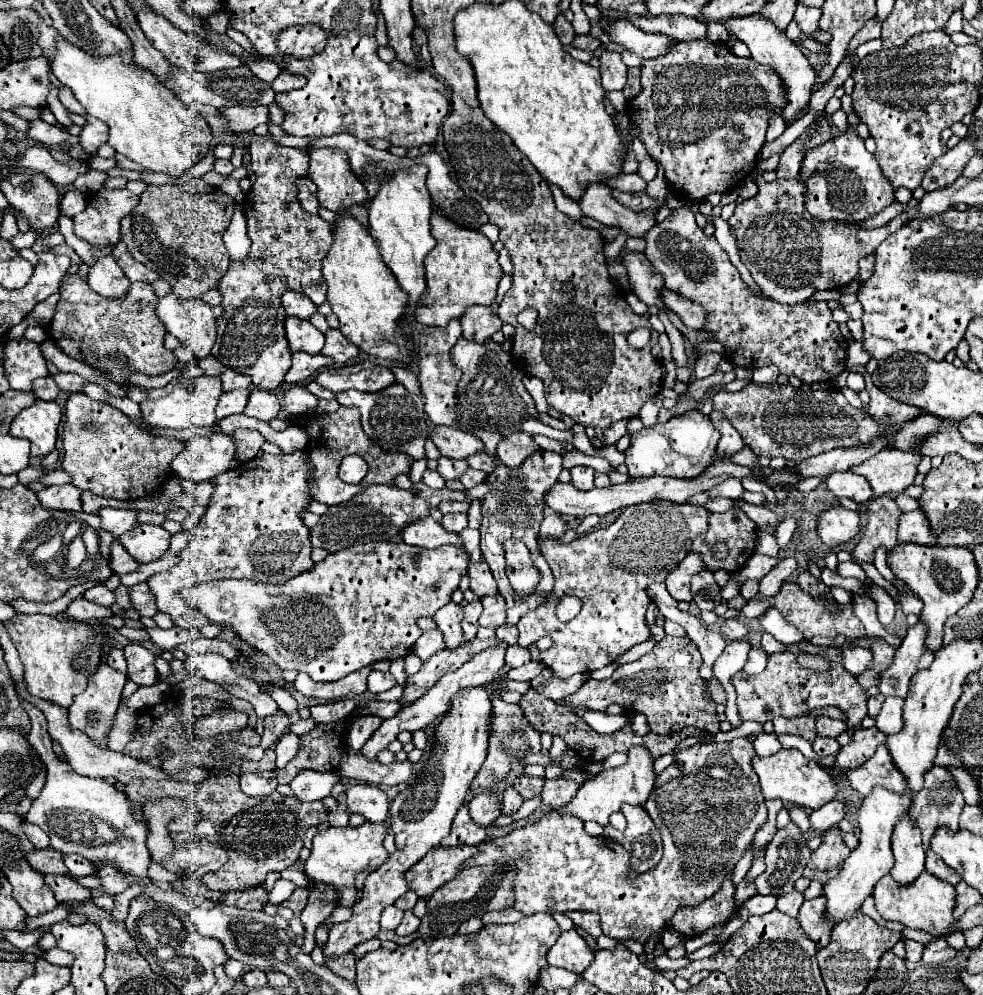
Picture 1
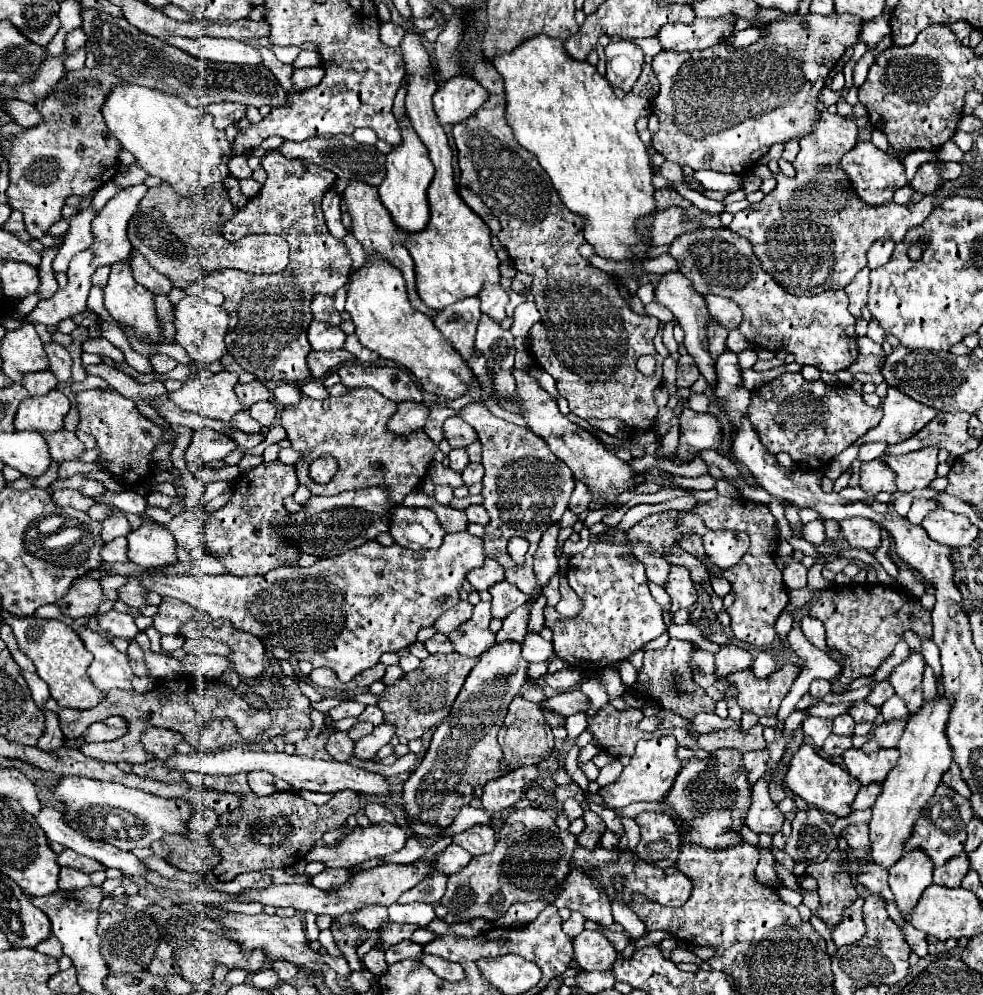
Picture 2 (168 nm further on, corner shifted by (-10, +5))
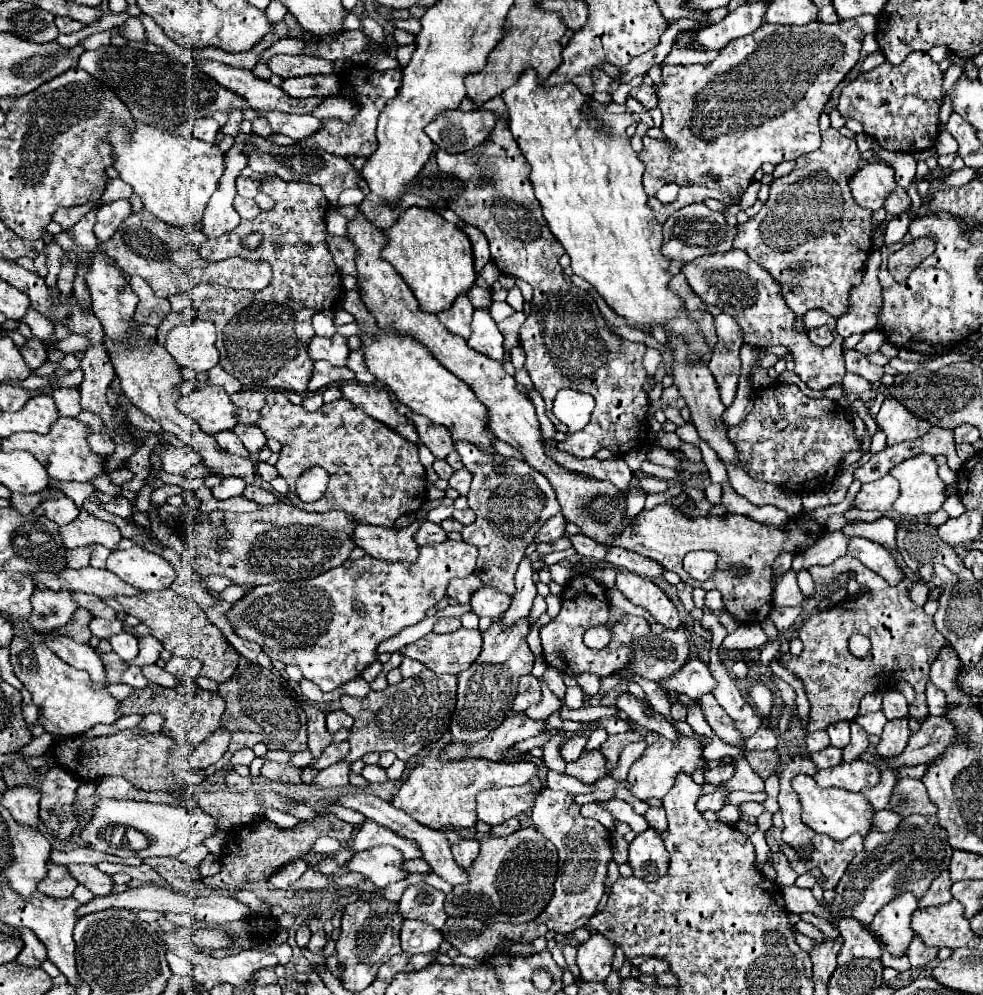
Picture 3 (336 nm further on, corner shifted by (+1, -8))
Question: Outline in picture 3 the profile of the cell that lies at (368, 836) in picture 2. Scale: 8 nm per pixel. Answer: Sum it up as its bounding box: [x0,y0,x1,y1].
[347,845,409,889]

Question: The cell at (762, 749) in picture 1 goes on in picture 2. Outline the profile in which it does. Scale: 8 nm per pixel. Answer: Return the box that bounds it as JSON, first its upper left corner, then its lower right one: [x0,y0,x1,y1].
[744,748,770,784]

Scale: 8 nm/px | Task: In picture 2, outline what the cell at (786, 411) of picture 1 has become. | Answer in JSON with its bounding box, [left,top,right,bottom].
[748,372,880,468]

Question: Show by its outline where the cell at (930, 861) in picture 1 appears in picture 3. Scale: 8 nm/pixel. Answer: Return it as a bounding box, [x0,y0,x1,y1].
[919,871,953,907]

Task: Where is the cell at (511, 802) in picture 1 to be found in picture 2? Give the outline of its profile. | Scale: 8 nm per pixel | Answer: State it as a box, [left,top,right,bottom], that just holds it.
[442,808,576,922]

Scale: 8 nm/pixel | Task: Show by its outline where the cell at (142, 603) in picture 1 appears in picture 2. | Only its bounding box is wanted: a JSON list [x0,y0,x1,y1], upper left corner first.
[120,578,148,608]

